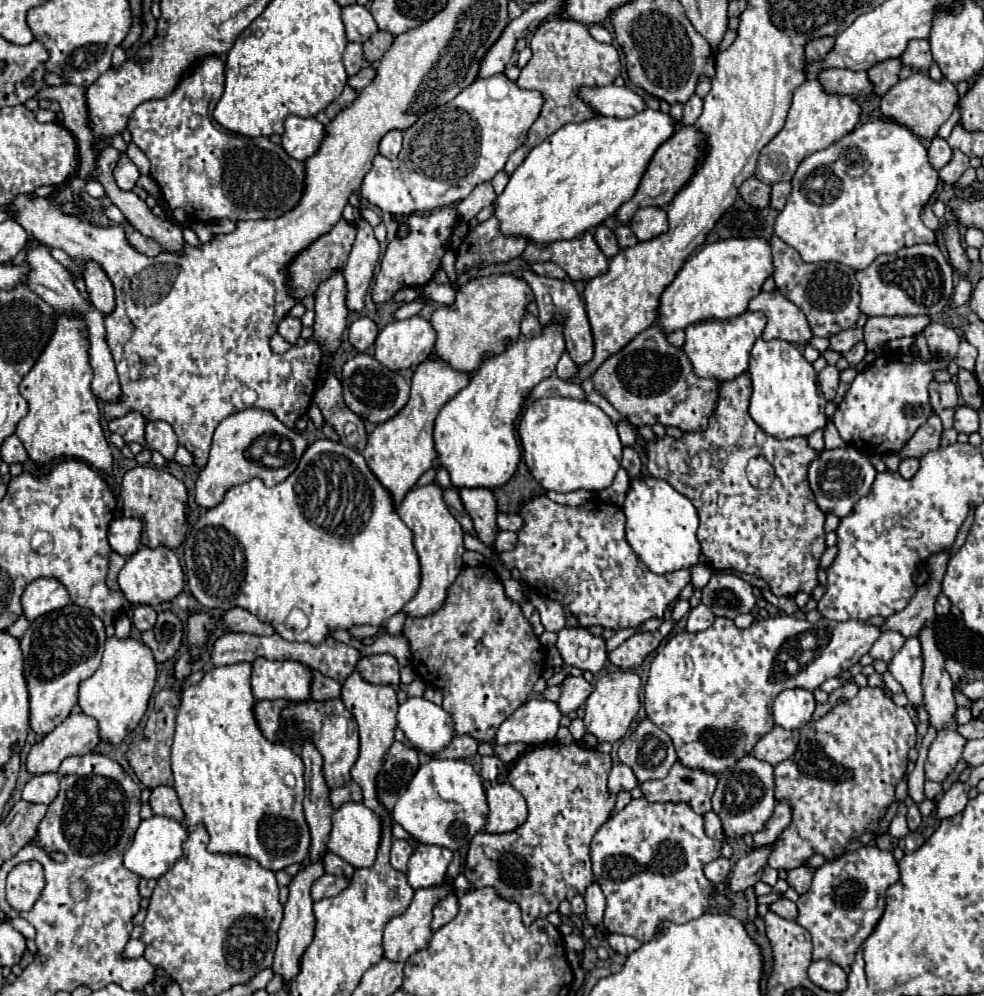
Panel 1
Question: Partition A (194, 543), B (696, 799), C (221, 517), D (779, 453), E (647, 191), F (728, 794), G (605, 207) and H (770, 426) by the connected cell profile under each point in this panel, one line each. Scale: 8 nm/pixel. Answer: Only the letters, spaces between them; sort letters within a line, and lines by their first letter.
A C
B
D
E
F
G
H

